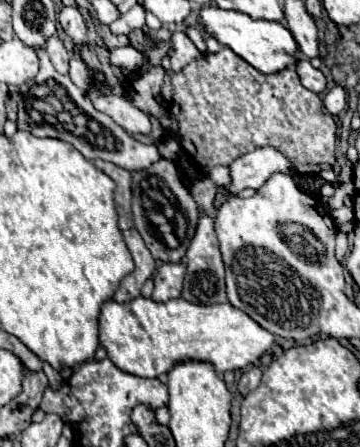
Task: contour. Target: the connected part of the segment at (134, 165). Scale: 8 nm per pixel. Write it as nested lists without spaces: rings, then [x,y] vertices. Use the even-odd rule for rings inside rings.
[[[39,51],[39,73],[19,87],[17,129],[29,131],[35,137],[61,139],[73,145],[87,161],[95,161],[95,159],[111,161],[129,173],[147,169],[161,159],[155,143],[151,145],[139,143],[123,127],[119,127],[109,115],[97,111],[87,91],[79,89],[69,77],[53,69],[45,51]]]

